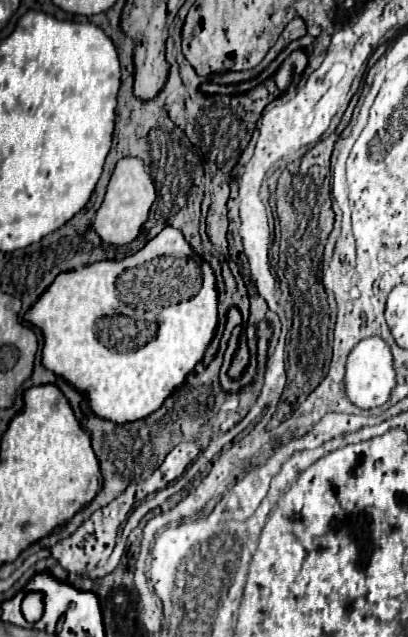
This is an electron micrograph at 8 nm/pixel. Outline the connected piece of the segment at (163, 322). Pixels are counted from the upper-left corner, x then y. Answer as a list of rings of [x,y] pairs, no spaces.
[[[165,226],[153,240],[147,242],[147,246],[143,250],[139,250],[133,256],[127,256],[123,260],[103,260],[103,262],[95,262],[89,264],[81,270],[71,270],[71,272],[63,272],[59,274],[53,284],[49,286],[49,290],[45,290],[45,294],[37,300],[37,304],[25,314],[25,318],[41,328],[43,336],[45,336],[45,344],[43,344],[43,358],[41,364],[55,372],[57,376],[63,376],[67,382],[71,382],[77,390],[81,390],[81,394],[85,394],[85,398],[89,398],[89,404],[93,406],[93,412],[99,418],[117,422],[117,424],[125,424],[125,422],[135,422],[141,420],[145,416],[149,416],[151,412],[159,410],[163,406],[163,402],[171,396],[171,392],[183,384],[183,380],[193,372],[193,368],[203,360],[211,338],[217,330],[217,284],[215,284],[215,270],[211,268],[209,262],[205,262],[191,246],[189,242],[183,238],[181,230],[173,228],[173,226]]]

